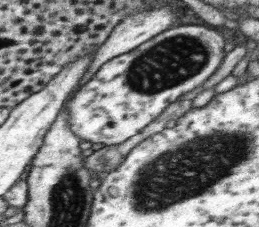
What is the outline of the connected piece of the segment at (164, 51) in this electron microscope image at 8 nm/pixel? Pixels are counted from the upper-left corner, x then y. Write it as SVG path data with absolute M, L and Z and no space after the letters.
M183 24L163 30L153 39L139 45L137 49L110 59L87 84L73 95L72 101L68 103L72 131L80 137L82 142L100 143L105 146L119 146L130 138L136 137L171 103L197 90L197 87L201 87L207 79L211 78L226 55L223 50L225 40L223 35L209 25Z

